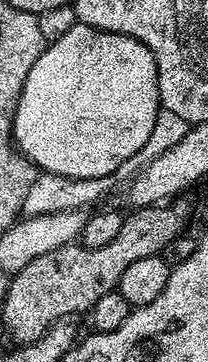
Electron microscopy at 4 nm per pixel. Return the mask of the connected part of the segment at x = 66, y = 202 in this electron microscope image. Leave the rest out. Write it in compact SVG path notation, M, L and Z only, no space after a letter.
M162 107L156 121L153 124L153 131L149 134L148 141L141 146L132 158L127 158L121 162L120 166L111 175L102 175L101 178L73 179L68 176L55 175L52 172L38 173L33 184L29 188L28 197L25 198L23 213L28 216L41 216L51 213L63 213L65 210L90 209L95 203L109 195L115 188L124 187L129 184L142 168L144 168L158 154L163 154L165 150L175 146L177 142L188 133L190 124L185 122L185 118L178 117L168 108Z

